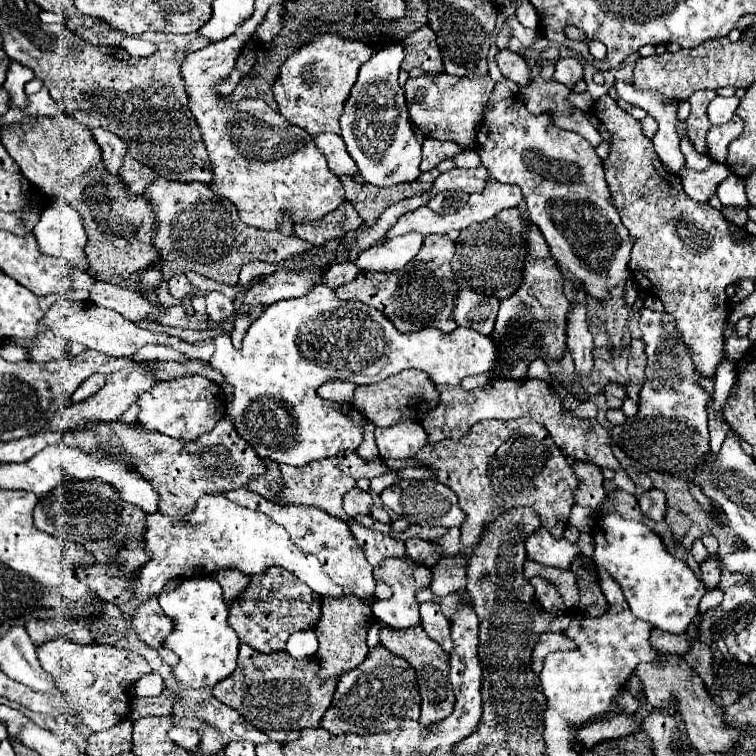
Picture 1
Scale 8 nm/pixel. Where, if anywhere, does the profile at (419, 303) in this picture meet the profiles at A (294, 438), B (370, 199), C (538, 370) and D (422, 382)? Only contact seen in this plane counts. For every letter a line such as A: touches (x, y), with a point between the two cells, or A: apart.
A: touches (389, 319)
B: apart
C: apart
D: apart

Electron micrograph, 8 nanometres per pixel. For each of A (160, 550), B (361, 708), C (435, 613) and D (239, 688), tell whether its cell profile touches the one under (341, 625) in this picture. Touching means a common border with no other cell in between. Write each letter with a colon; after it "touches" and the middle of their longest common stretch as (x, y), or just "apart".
A: touches (334, 598)
B: touches (356, 665)
C: apart
D: touches (320, 669)

